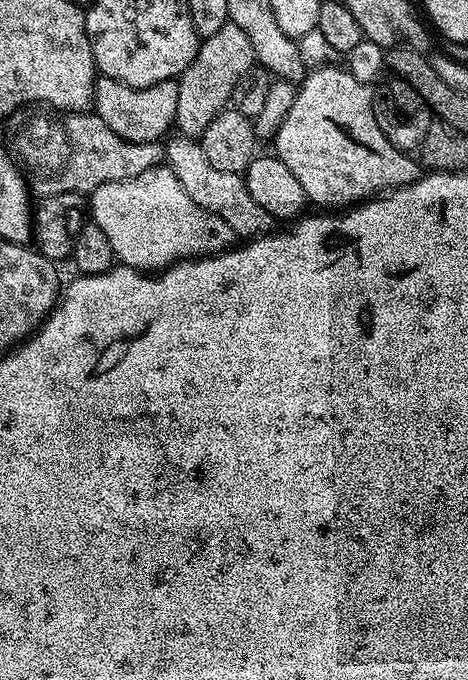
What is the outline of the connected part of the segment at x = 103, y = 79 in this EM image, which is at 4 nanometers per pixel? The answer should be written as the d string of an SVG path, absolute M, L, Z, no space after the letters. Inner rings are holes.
M97 75L92 102L95 115L100 116L102 122L106 122L110 130L114 130L114 134L130 142L163 141L173 131L176 122L178 86L176 80L167 80L154 86L135 88L109 76Z

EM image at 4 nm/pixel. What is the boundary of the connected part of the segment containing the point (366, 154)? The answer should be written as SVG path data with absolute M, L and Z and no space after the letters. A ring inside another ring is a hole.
M344 66L313 68L299 81L294 106L282 126L278 126L274 137L274 154L294 173L294 178L302 185L309 201L321 204L324 210L340 210L345 206L355 206L385 190L404 188L420 179L422 169L414 158L398 150L382 134L372 109L373 89L367 83L354 78L354 74Z

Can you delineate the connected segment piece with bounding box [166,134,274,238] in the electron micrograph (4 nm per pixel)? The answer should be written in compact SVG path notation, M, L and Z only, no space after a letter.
M176 134L167 141L166 167L174 174L174 178L178 178L178 182L182 182L182 190L186 190L186 194L194 198L199 208L210 210L210 214L218 214L218 218L222 218L222 222L226 222L226 226L230 226L237 237L255 238L267 236L273 231L272 216L266 214L266 210L262 210L262 206L258 206L254 198L250 198L250 190L246 190L243 175L213 167L200 143L193 137Z

